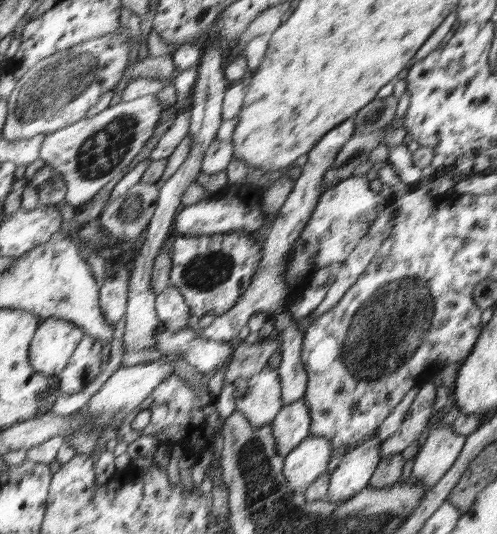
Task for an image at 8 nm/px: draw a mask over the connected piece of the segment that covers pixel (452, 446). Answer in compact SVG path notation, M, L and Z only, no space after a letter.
M434 424L414 457L411 477L428 490L432 488L456 463L466 439L466 435L456 433L449 425Z

